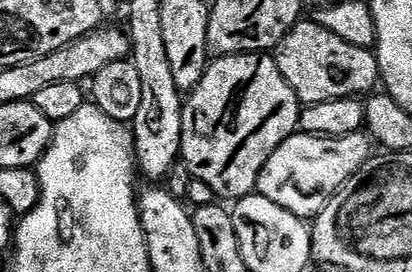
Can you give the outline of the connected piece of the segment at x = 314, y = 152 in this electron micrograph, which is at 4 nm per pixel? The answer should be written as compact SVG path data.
M297 130L281 142L278 150L270 154L266 166L262 166L256 192L290 214L314 218L373 159L372 148L374 141L364 130L345 136L311 136Z

